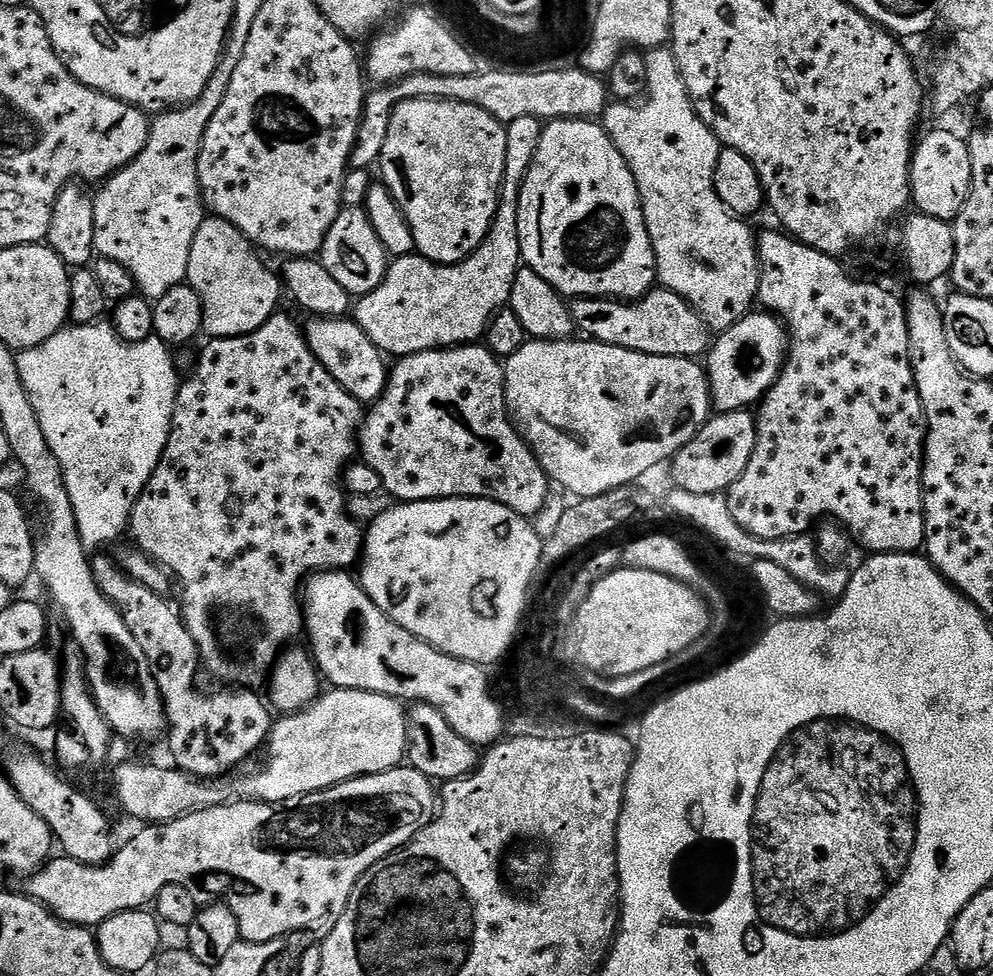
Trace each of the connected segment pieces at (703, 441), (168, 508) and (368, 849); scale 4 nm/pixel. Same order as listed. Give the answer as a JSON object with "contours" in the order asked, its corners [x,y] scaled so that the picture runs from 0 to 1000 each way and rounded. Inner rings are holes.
{"contours":[[[[756,421],[726,422],[718,425],[708,441],[677,468],[675,478],[680,495],[698,506],[732,505],[751,486],[761,456],[762,427]]],[[[277,322],[263,334],[262,337],[256,338],[247,344],[228,345],[226,347],[210,347],[209,353],[205,357],[205,362],[201,365],[201,370],[197,373],[197,378],[193,381],[193,386],[186,388],[181,395],[181,403],[177,409],[175,416],[175,428],[173,429],[173,440],[171,441],[171,449],[167,453],[167,461],[163,465],[163,469],[159,473],[159,477],[155,482],[155,486],[151,490],[151,494],[145,500],[145,504],[139,510],[139,514],[133,524],[133,535],[131,538],[131,549],[134,549],[136,560],[147,569],[152,570],[162,582],[168,584],[181,597],[181,615],[179,622],[185,633],[185,640],[191,645],[191,650],[195,654],[195,658],[201,667],[201,675],[203,684],[206,690],[210,689],[218,697],[223,697],[226,703],[241,703],[247,707],[262,707],[262,704],[269,702],[272,697],[272,690],[278,682],[279,676],[282,674],[283,668],[287,667],[304,649],[307,647],[306,625],[303,619],[304,599],[309,595],[310,591],[319,586],[328,586],[331,584],[350,584],[355,581],[364,573],[367,564],[367,547],[368,542],[364,540],[360,534],[355,533],[349,525],[348,501],[344,495],[344,489],[347,481],[360,470],[361,467],[361,448],[363,446],[363,436],[367,432],[369,425],[368,415],[358,410],[351,402],[344,397],[332,383],[332,379],[328,379],[328,375],[320,369],[310,353],[310,347],[306,345],[306,337],[300,331],[297,332],[290,324]]],[[[404,785],[394,787],[391,791],[382,791],[376,795],[363,795],[359,799],[349,799],[323,811],[308,814],[301,820],[289,824],[263,824],[260,820],[244,820],[232,824],[221,824],[215,828],[200,828],[199,831],[190,832],[189,835],[181,836],[177,840],[171,840],[166,845],[149,844],[142,847],[145,849],[134,861],[127,862],[122,869],[120,866],[119,872],[113,880],[105,885],[84,885],[78,881],[72,881],[66,876],[61,876],[60,881],[56,881],[57,879],[49,880],[40,892],[33,893],[27,899],[28,910],[26,910],[26,914],[33,922],[37,922],[39,926],[44,926],[49,930],[65,947],[82,947],[84,951],[96,952],[103,944],[115,936],[135,934],[152,927],[156,923],[159,912],[163,912],[163,908],[178,906],[179,908],[187,908],[187,912],[191,912],[199,920],[205,920],[205,917],[216,918],[211,920],[217,920],[219,923],[228,926],[240,943],[243,964],[252,967],[267,967],[273,963],[287,961],[286,959],[292,958],[293,955],[322,955],[321,957],[328,957],[332,953],[336,953],[340,941],[344,941],[352,916],[356,912],[363,897],[369,891],[373,891],[373,887],[377,887],[385,879],[392,877],[394,873],[400,873],[402,869],[412,865],[429,845],[439,839],[441,835],[441,811],[440,808],[435,807],[438,807],[436,800],[426,795],[420,787]]]]}

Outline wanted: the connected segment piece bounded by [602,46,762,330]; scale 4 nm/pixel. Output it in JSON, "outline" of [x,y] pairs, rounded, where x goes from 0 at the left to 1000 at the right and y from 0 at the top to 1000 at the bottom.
{"outline":[[[676,48],[659,49],[652,54],[651,80],[653,88],[647,105],[613,106],[606,126],[640,183],[651,232],[661,260],[661,286],[674,299],[683,301],[696,311],[713,331],[714,337],[738,336],[747,325],[758,319],[765,302],[767,276],[762,239],[757,239],[753,231],[756,228],[738,221],[727,203],[723,203],[719,178],[727,149],[721,136],[715,134],[701,116]]]}

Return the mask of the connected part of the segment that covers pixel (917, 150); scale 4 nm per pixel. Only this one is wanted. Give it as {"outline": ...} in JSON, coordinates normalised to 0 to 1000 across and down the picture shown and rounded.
{"outline":[[[935,135],[931,144],[921,149],[918,158],[918,173],[916,174],[918,188],[918,209],[921,216],[928,221],[945,223],[946,225],[962,226],[963,220],[971,214],[975,200],[979,194],[979,175],[977,174],[977,154],[974,142],[970,138],[962,139],[959,135]]]}

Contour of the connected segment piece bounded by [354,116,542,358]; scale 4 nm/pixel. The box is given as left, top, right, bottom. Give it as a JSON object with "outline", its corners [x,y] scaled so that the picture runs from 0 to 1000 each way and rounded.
{"outline":[[[538,119],[515,123],[511,127],[510,174],[508,189],[504,193],[504,210],[495,234],[491,237],[491,243],[483,249],[479,258],[473,259],[462,270],[438,270],[422,260],[400,262],[392,269],[391,279],[382,293],[358,308],[356,327],[360,334],[370,342],[373,350],[377,350],[377,355],[381,355],[381,359],[386,361],[388,366],[416,365],[438,357],[462,357],[464,352],[480,351],[490,341],[491,334],[501,320],[513,315],[518,297],[518,285],[526,274],[522,244],[522,207],[528,183],[542,154],[545,134],[545,124]]]}

